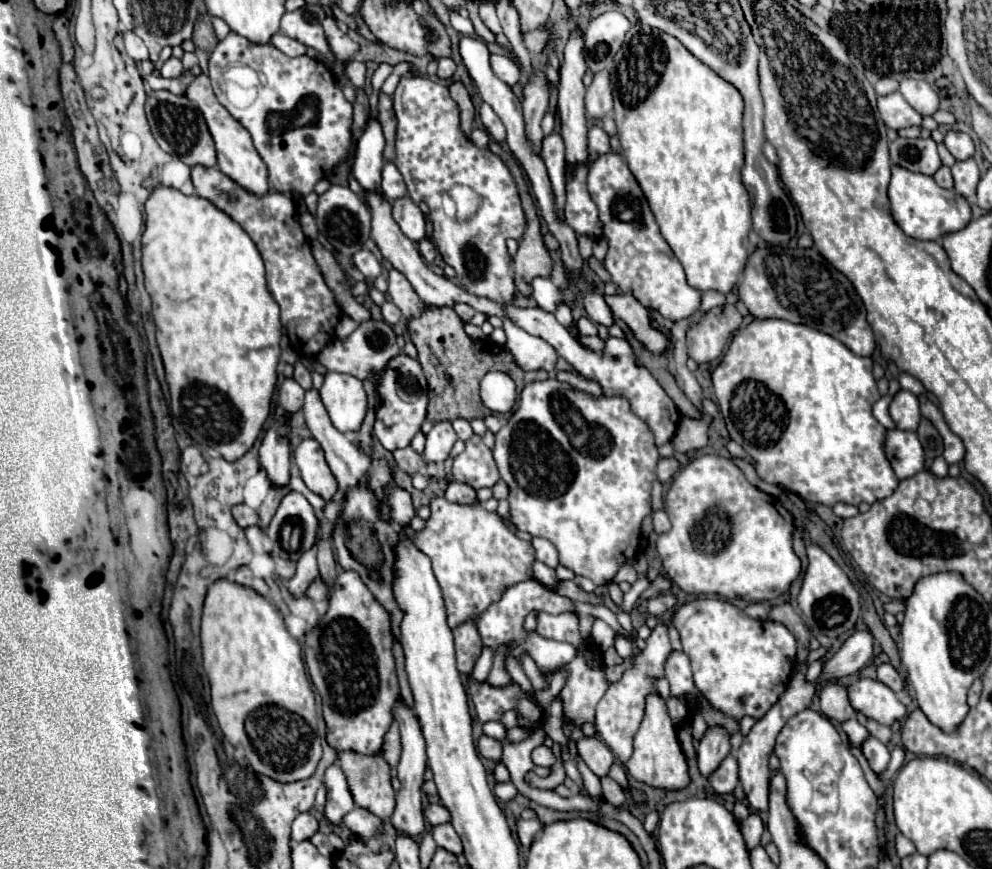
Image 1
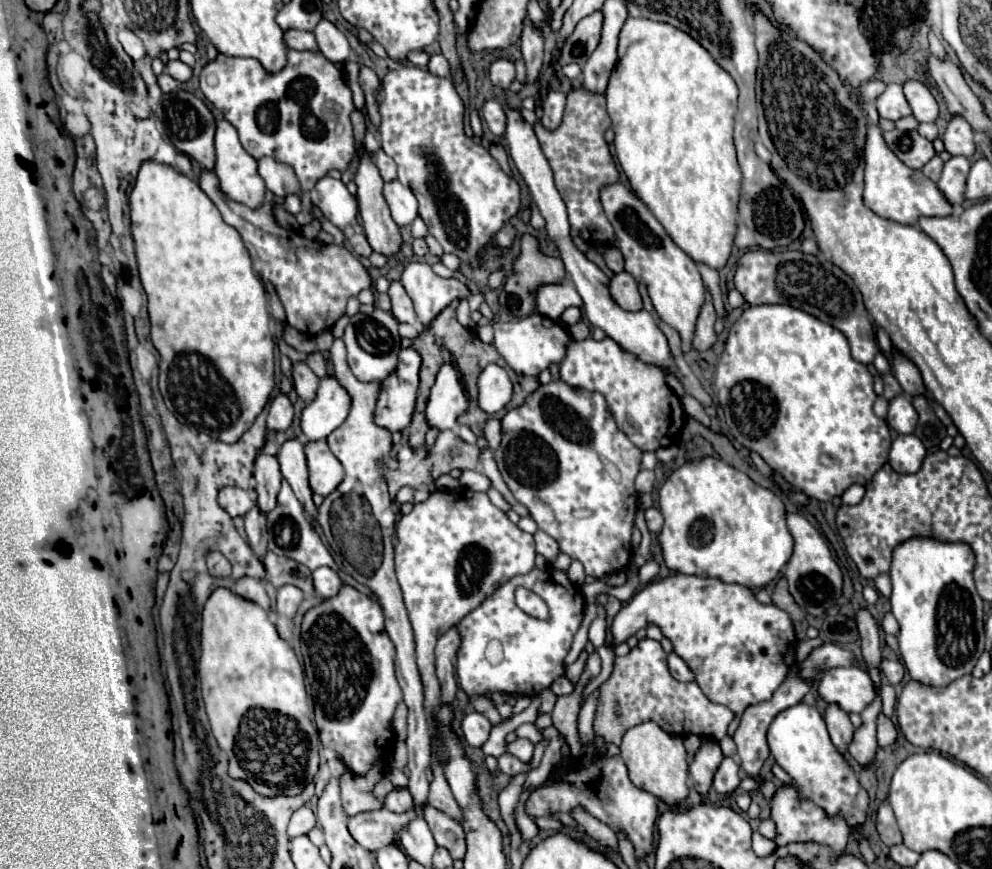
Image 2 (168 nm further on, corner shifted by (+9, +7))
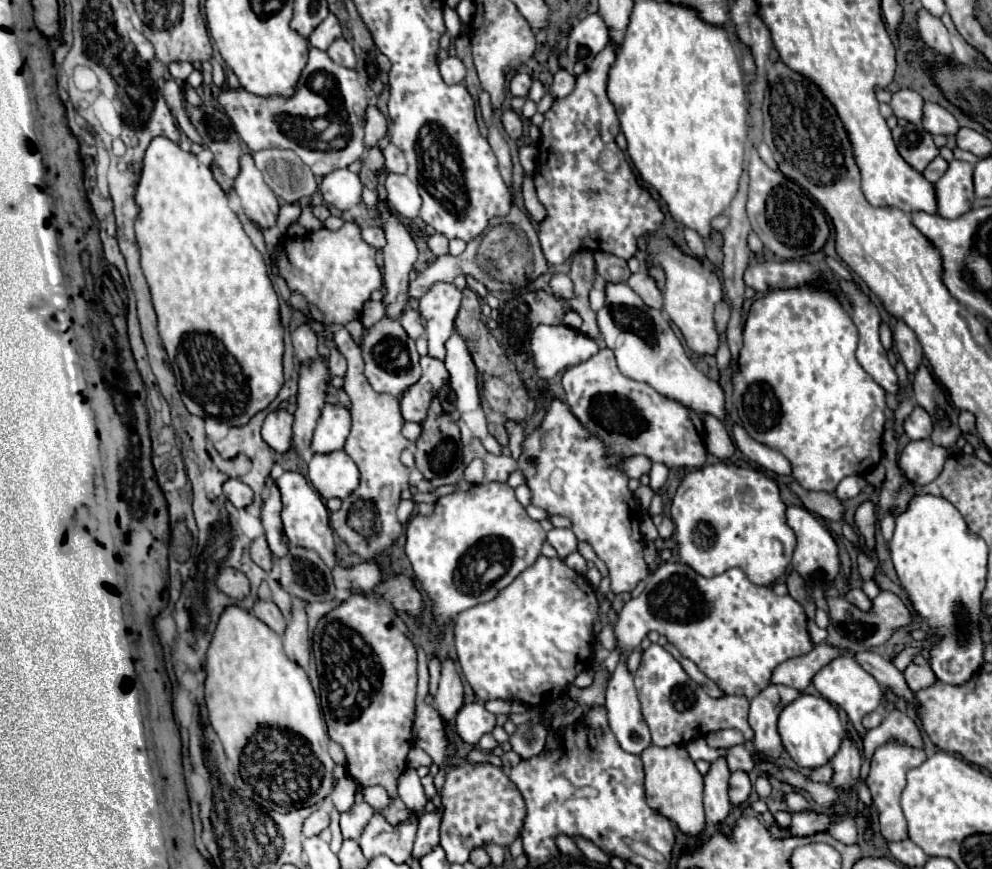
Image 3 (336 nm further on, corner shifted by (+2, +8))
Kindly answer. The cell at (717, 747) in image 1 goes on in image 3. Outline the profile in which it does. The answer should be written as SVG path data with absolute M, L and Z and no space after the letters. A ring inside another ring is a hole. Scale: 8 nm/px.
M721 756L711 764L711 770L705 776L705 814L707 820L713 822L715 826L719 826L731 812L731 802L727 796L729 790L729 768L727 768L727 760Z

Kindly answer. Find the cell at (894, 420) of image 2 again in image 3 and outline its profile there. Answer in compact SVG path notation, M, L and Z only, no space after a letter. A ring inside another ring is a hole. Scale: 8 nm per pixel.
M919 406L905 420L905 434L911 440L927 440L931 436L931 430L933 430L933 424L931 424L929 414L923 408L919 408Z

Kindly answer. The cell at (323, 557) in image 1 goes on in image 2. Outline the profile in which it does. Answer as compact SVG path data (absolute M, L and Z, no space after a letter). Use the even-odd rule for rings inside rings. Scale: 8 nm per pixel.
M298 439L286 441L278 453L280 469L284 479L290 483L292 491L296 491L296 497L300 503L304 503L304 513L308 523L316 527L316 505L312 501L312 489L308 487L308 469L306 469L306 457L304 457L304 445Z

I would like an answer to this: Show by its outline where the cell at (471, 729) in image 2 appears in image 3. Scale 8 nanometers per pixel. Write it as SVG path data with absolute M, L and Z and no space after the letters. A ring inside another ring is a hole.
M471 702L465 704L457 718L455 718L455 730L459 738L467 744L477 744L479 738L495 728L495 714L487 712L483 702Z

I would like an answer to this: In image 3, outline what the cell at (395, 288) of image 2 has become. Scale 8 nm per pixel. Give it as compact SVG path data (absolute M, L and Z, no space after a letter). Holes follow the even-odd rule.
M407 308L407 310L403 312L403 316L401 316L401 326L405 328L407 336L413 338L413 340L417 340L417 338L425 332L425 328L423 328L423 324L421 324L421 318L419 318L419 312L415 312L413 308Z

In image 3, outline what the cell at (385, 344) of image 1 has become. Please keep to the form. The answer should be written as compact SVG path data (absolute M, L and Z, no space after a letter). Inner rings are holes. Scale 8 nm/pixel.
M383 318L381 322L377 322L369 330L369 334L363 340L363 360L365 360L365 376L367 376L369 384L373 386L373 390L391 394L391 396L395 396L399 400L403 398L407 386L413 386L419 380L419 374L421 374L421 370L419 370L419 352L415 348L415 342L405 334L399 320ZM395 352L397 352L397 358L407 356L407 362L397 366L395 372L389 372L387 366L395 360Z

